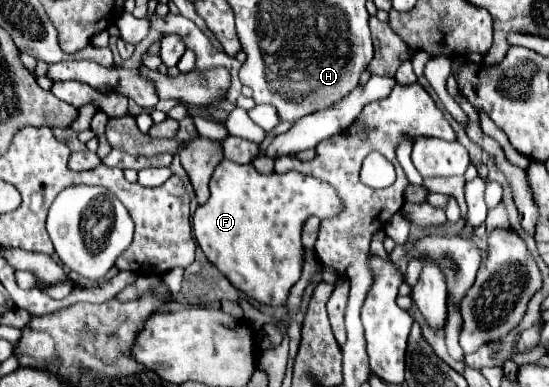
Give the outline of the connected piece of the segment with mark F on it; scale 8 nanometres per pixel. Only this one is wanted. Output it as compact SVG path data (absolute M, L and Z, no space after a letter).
M222 160L214 170L210 180L210 198L206 204L198 206L192 218L194 236L208 256L210 262L218 266L222 274L248 298L254 298L268 306L280 306L288 300L290 288L300 280L304 266L304 246L300 242L302 226L310 218L310 214L318 214L320 220L336 218L342 210L342 198L336 190L314 176L306 176L300 172L284 172L284 174L260 174L252 164L236 164L230 160Z

